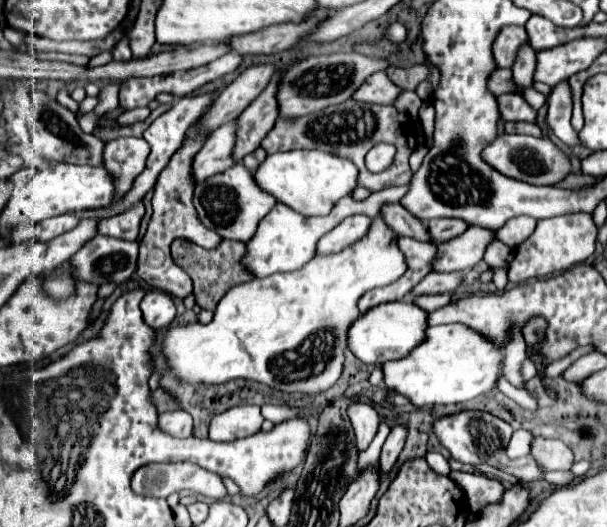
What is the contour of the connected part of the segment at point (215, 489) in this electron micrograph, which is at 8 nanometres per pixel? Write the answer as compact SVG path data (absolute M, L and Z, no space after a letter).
M189 462L141 466L131 478L131 488L135 494L155 498L167 498L169 494L181 490L191 490L193 494L203 494L215 500L223 500L227 496L227 488L223 486L219 474Z

